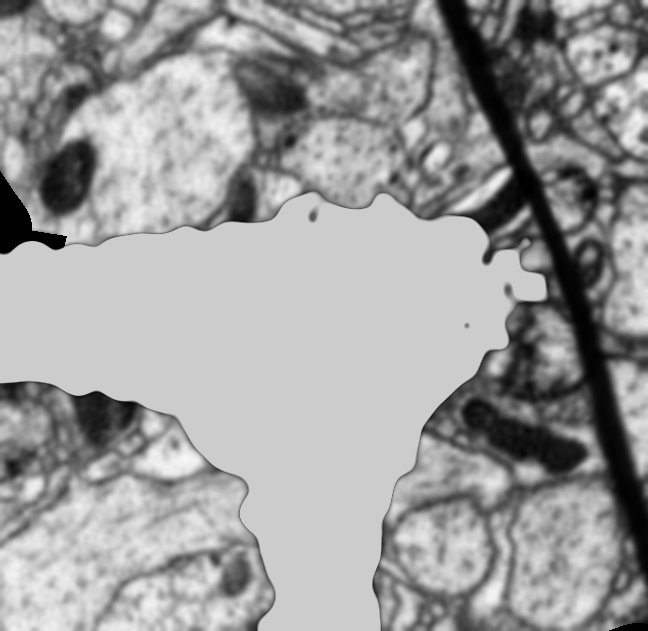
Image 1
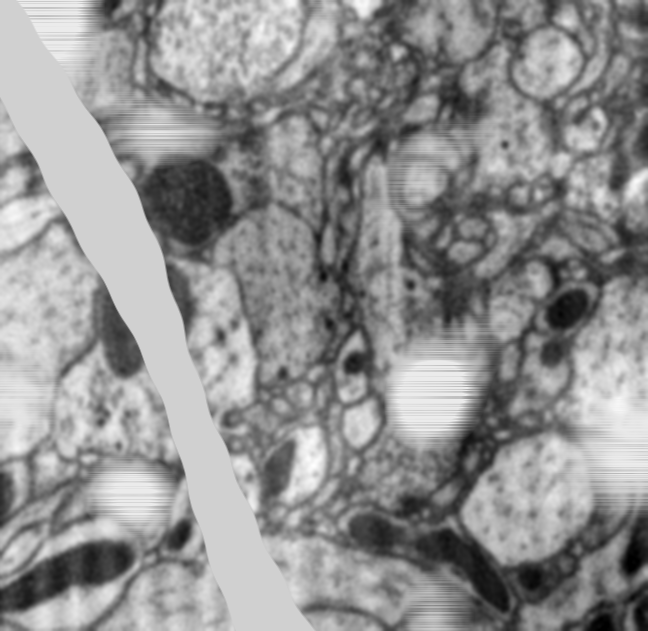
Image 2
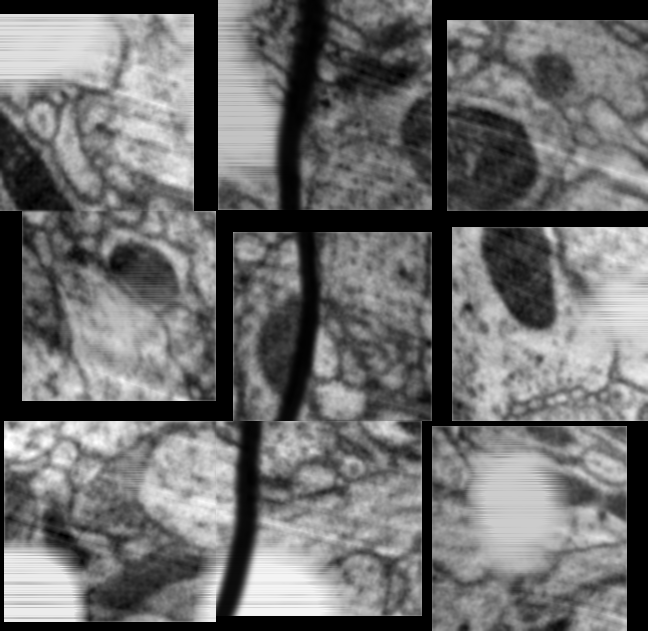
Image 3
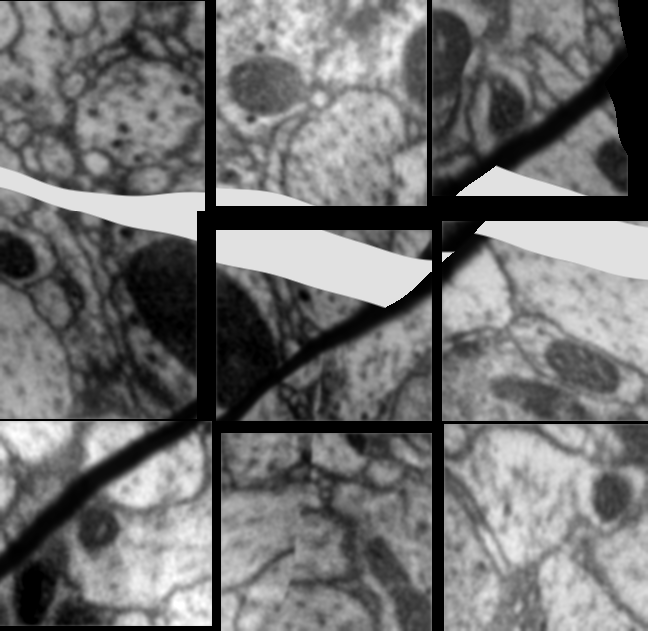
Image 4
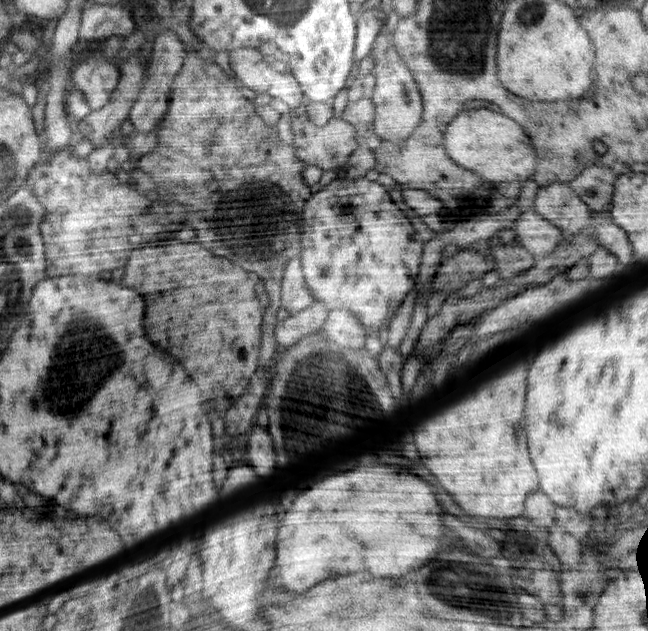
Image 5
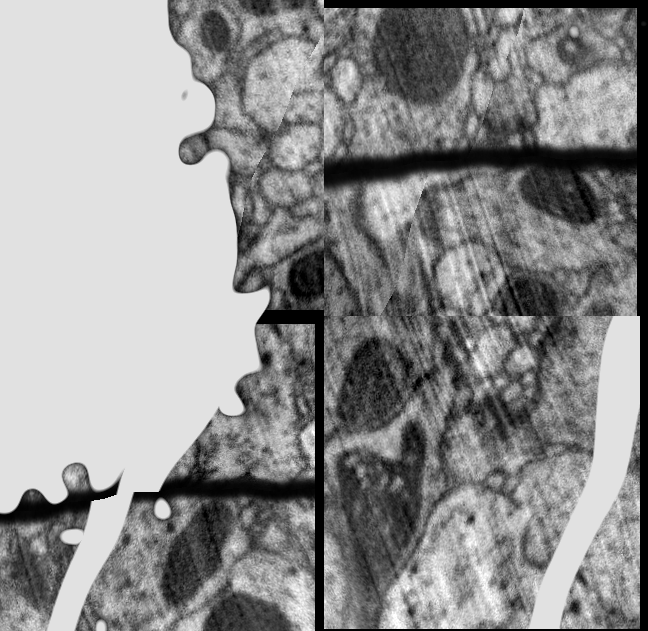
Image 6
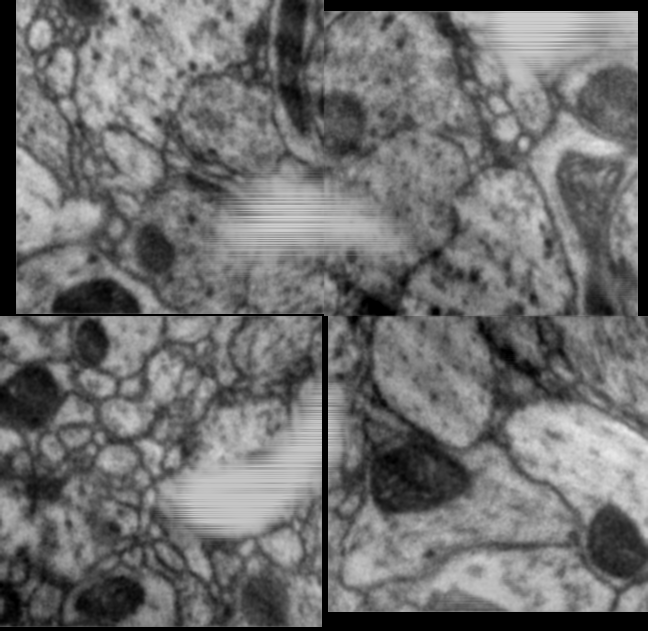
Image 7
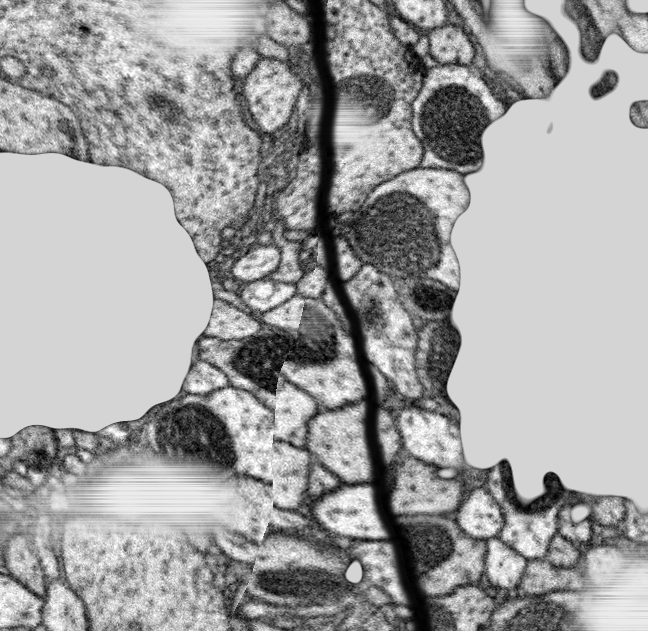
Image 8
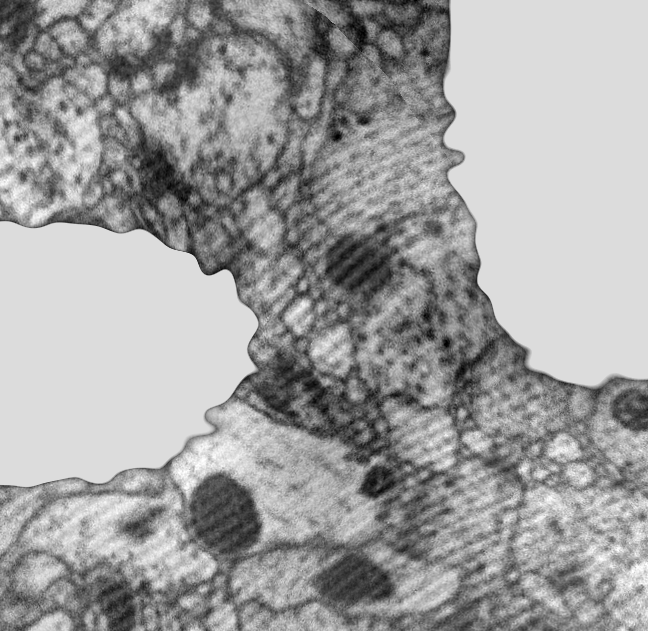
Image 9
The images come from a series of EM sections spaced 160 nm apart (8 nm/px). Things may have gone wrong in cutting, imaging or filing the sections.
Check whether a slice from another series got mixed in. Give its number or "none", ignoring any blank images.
8

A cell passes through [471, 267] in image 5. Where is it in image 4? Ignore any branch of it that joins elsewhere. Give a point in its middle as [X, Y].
[58, 163]

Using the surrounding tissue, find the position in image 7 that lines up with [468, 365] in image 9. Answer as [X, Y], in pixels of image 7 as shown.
[177, 104]

